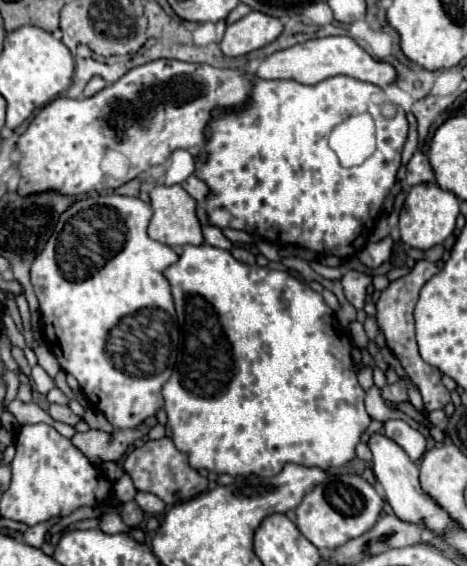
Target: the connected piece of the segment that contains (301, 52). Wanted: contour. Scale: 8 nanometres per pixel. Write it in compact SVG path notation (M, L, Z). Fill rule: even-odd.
M324 37L324 39L310 39L298 43L294 47L282 49L266 57L254 73L258 79L292 79L302 85L314 85L328 77L348 75L366 83L374 83L378 87L390 85L396 79L396 71L392 65L374 61L352 37Z

